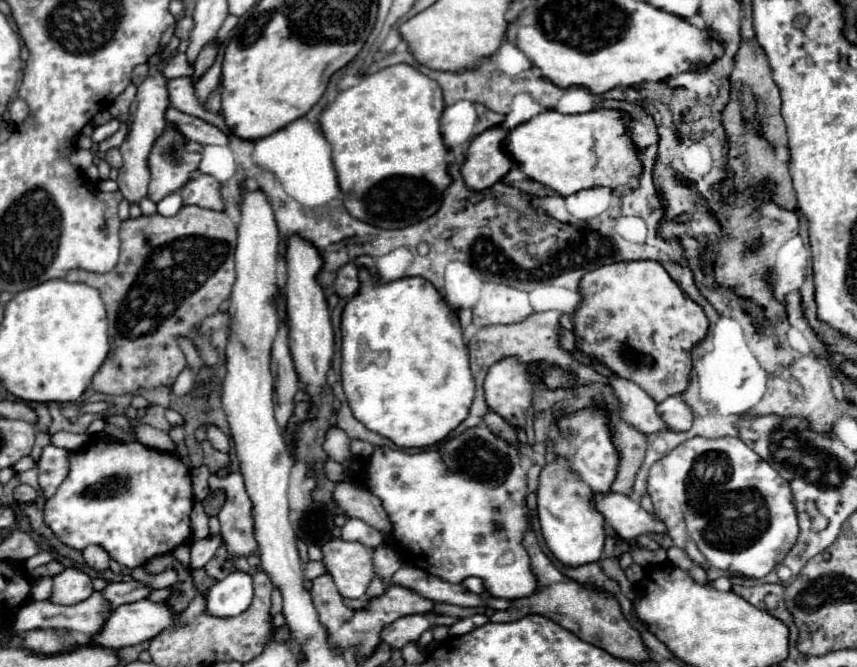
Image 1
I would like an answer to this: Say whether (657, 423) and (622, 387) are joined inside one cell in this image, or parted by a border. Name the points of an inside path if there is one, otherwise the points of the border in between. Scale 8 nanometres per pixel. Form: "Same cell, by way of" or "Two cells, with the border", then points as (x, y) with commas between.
Same cell, by way of (635, 401)

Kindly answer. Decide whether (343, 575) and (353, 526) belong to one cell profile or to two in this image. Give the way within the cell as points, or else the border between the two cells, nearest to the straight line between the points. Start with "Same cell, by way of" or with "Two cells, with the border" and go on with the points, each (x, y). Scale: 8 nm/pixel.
Two cells, with the border (340, 538), (344, 541), (359, 541), (360, 543), (366, 544), (366, 547), (371, 547), (375, 550)

